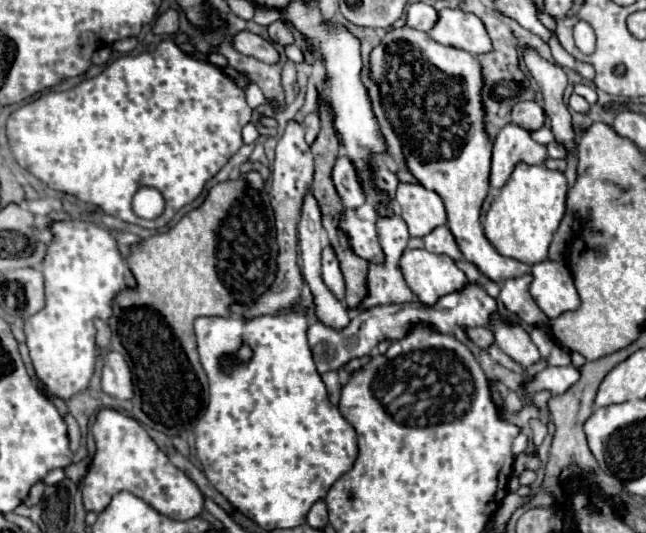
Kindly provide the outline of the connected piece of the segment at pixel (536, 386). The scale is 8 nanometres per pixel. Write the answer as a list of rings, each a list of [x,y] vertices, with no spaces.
[[[573,364],[571,366],[565,366],[565,368],[547,366],[543,372],[535,374],[535,378],[521,382],[523,400],[525,402],[531,402],[531,398],[537,392],[541,392],[541,390],[549,390],[551,394],[563,394],[577,380],[579,380],[579,370]]]

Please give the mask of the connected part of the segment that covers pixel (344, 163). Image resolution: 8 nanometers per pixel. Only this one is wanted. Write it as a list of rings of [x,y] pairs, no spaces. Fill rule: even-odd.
[[[339,156],[333,168],[333,182],[335,188],[345,204],[345,208],[359,208],[367,200],[367,190],[361,178],[355,172],[353,162],[347,156]]]

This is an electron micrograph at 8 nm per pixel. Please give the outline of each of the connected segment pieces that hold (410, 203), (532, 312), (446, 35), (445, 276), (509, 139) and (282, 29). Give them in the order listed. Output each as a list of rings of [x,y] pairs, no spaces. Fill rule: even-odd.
[[[399,184],[397,188],[397,198],[395,202],[401,206],[401,216],[409,226],[409,234],[411,236],[425,236],[431,230],[435,230],[437,226],[447,224],[447,214],[445,214],[445,206],[439,198],[437,192],[433,190],[425,190],[421,184]]]
[[[523,274],[519,278],[505,280],[501,284],[499,298],[503,300],[505,308],[517,316],[521,322],[527,322],[531,326],[549,326],[549,318],[539,310],[537,304],[533,304],[533,298],[529,294],[529,282],[533,280],[531,274]]]
[[[439,10],[439,18],[429,36],[439,44],[455,46],[475,56],[491,50],[491,40],[485,32],[483,22],[475,14],[463,10]]]
[[[405,250],[401,256],[401,272],[411,292],[427,306],[441,296],[465,286],[465,274],[445,254],[427,250]]]
[[[507,124],[493,142],[493,162],[491,162],[491,186],[501,188],[513,168],[519,162],[525,164],[543,164],[547,160],[547,146],[535,142],[531,132],[517,126]]]
[[[277,20],[277,22],[273,22],[269,26],[269,36],[271,36],[273,42],[277,42],[281,46],[287,46],[287,44],[295,42],[295,36],[293,36],[291,28],[285,22],[281,22],[281,20]]]

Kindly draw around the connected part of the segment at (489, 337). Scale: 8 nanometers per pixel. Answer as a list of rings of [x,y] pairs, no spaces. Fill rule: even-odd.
[[[479,326],[479,328],[467,328],[465,332],[467,332],[469,340],[473,340],[473,342],[475,342],[479,348],[483,348],[483,350],[491,348],[493,342],[495,342],[493,332],[491,332],[489,328],[485,328],[485,326]]]

